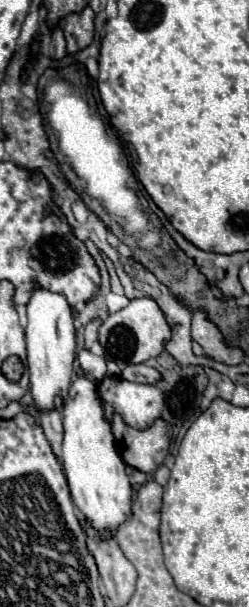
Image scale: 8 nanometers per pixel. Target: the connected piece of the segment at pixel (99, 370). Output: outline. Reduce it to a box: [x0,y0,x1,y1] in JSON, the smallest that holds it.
[76,350,106,384]

